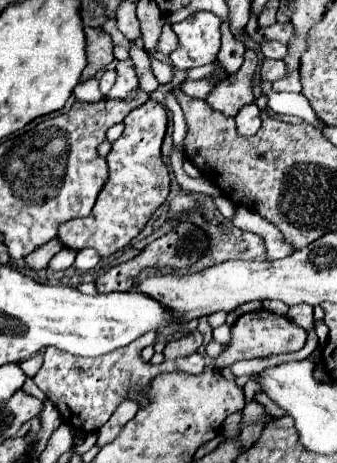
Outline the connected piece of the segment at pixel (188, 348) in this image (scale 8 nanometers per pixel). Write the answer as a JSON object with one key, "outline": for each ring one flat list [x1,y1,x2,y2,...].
{"outline":[[196,332,192,334,192,338,182,338,182,340,170,340,164,348,164,356,166,360,176,360,176,358,184,358,190,356,194,352,198,352,198,348,202,346,202,334]]}

